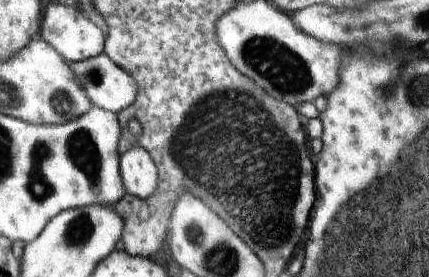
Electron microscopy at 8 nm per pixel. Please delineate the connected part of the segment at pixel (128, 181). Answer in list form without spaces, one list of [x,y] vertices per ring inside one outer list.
[[[129,148],[119,156],[119,163],[126,193],[139,199],[149,199],[156,192],[159,183],[158,169],[143,148]]]

